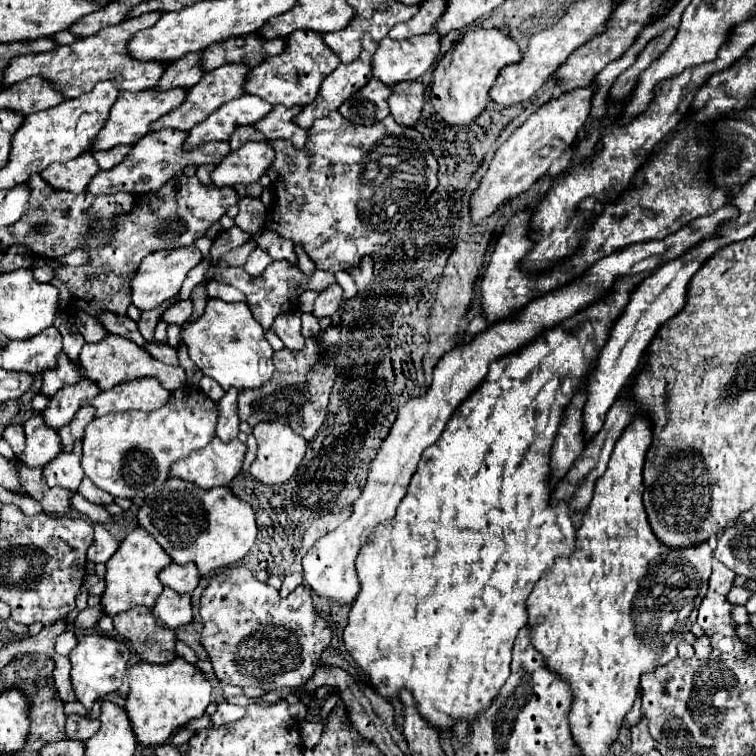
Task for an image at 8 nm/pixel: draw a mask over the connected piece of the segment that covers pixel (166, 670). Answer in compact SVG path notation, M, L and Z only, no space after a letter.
M177 656L167 666L151 666L147 662L139 662L129 668L129 696L125 704L127 718L131 722L131 730L141 746L159 746L169 742L173 732L185 726L189 720L201 718L211 704L211 684L205 676Z

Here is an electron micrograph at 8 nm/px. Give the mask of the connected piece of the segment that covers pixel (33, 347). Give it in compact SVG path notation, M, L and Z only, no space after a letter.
M47 328L35 338L23 342L7 342L7 348L1 352L3 370L19 370L29 374L39 374L53 370L61 354L61 334L57 328Z

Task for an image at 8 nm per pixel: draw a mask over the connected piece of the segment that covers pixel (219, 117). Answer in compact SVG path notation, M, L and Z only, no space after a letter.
M243 94L241 98L219 106L219 110L215 110L215 114L199 122L199 126L193 126L193 130L185 138L183 148L193 150L195 146L205 142L229 142L235 128L255 124L257 120L267 116L271 110L273 106L261 100L259 96Z

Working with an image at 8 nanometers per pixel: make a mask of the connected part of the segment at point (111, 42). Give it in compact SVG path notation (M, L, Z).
M149 12L149 14L137 16L137 18L123 20L121 24L115 24L111 28L103 28L99 34L81 38L69 46L57 46L55 50L41 52L41 54L17 56L5 68L1 86L5 88L5 86L11 86L25 78L31 78L31 76L43 76L43 80L51 82L55 86L55 90L63 94L65 100L77 98L79 94L93 90L93 86L101 80L119 80L119 84L115 84L115 86L119 86L119 90L129 90L129 92L149 90L159 82L165 66L157 64L157 62L137 62L127 54L125 46L135 32L153 26L159 20L159 16L161 16L159 12Z

